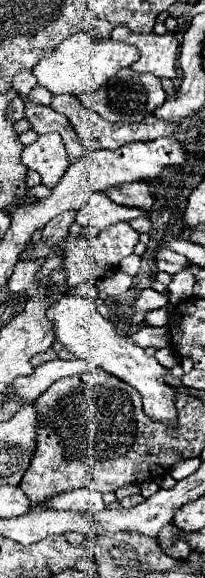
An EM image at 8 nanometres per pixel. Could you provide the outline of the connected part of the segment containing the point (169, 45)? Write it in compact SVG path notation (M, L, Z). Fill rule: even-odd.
M115 28L111 32L111 40L125 42L137 46L141 52L139 60L133 62L133 72L149 72L157 78L175 78L175 62L177 62L177 38L175 34L135 34L129 28Z

